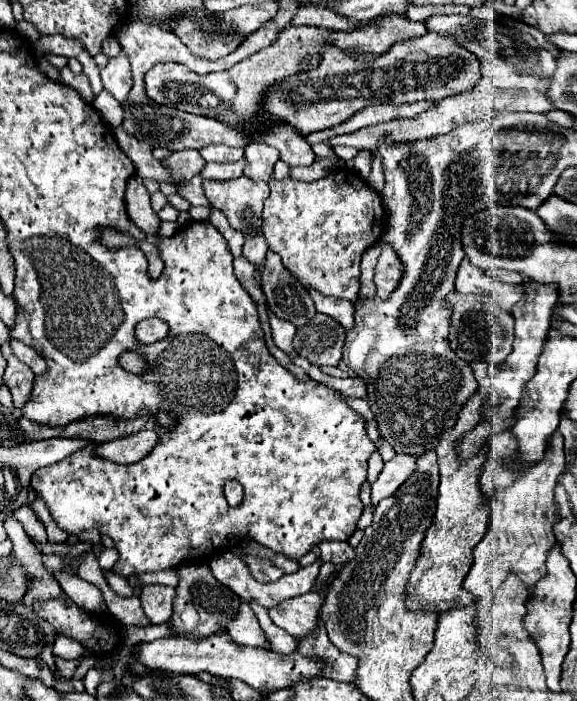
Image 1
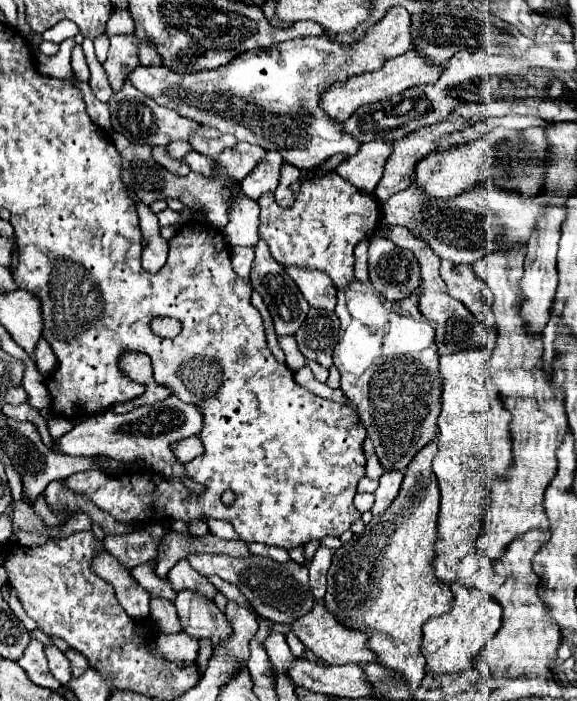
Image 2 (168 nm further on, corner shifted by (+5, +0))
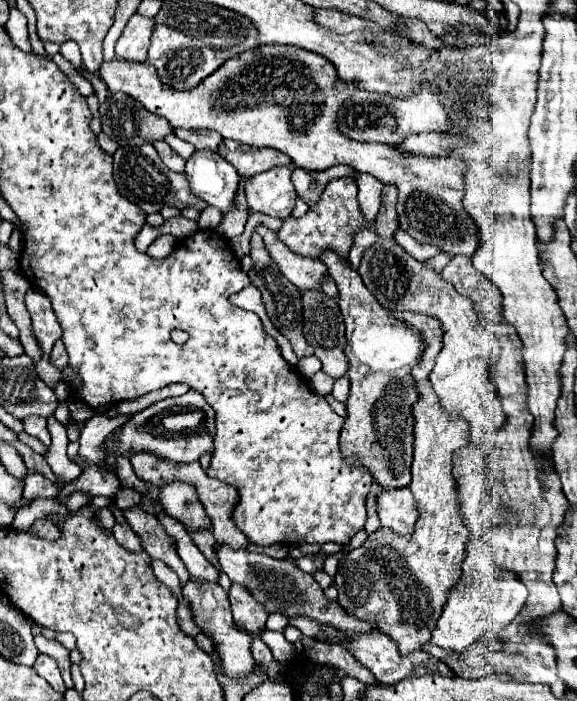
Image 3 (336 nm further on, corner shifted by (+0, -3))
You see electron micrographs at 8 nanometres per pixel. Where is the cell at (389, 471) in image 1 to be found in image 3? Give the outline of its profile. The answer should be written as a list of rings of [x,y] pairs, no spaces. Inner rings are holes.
[[[389,489],[379,493],[377,497],[377,513],[383,527],[399,531],[399,535],[413,533],[415,521],[419,517],[417,503],[409,491],[405,489]]]

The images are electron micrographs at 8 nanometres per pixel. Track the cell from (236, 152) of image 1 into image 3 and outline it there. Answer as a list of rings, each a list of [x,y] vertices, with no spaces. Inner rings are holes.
[[[173,129],[173,135],[193,143],[197,149],[211,149],[211,151],[217,151],[217,145],[223,141],[223,137],[217,131],[209,131],[209,129],[195,129],[195,131]]]

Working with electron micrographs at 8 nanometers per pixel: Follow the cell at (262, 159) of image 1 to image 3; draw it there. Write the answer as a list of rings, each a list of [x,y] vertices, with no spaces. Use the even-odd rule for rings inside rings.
[[[277,167],[273,171],[265,171],[251,177],[245,195],[253,211],[279,219],[289,217],[297,199],[291,183],[291,169]]]

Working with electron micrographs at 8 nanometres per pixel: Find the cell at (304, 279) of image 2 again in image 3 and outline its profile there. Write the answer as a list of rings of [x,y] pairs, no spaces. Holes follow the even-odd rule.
[[[257,225],[255,231],[261,233],[271,259],[297,289],[321,289],[321,279],[327,275],[327,267],[319,259],[309,259],[289,251],[289,247],[281,243],[277,233],[267,229],[265,225]]]

